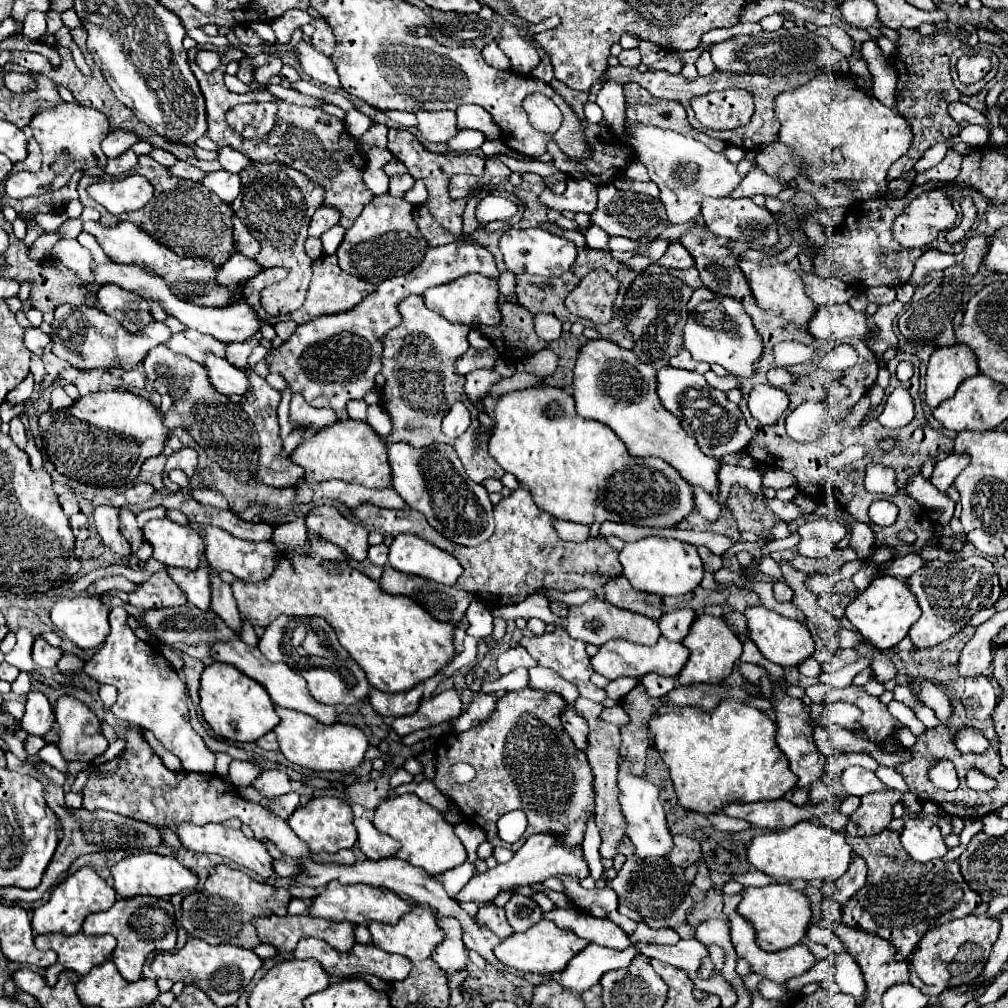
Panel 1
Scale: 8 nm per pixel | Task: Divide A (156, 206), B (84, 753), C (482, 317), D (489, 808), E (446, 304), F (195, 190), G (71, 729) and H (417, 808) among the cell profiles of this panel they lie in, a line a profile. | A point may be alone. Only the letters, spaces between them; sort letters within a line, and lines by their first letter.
A F
B G
C E
D
H

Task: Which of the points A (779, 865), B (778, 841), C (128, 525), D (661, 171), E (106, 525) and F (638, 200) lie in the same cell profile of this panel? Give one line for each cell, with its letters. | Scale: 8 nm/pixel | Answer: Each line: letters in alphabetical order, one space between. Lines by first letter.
A B
C
D
E
F

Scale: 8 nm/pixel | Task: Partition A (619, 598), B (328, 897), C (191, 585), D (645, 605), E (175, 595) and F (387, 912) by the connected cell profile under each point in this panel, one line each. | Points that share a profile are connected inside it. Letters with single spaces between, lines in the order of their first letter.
A D
B F
C
E

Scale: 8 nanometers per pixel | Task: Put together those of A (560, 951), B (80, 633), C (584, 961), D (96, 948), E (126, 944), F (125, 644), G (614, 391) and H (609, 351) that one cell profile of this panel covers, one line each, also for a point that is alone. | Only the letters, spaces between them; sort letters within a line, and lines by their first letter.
A
B
C
D
E
F
G H

